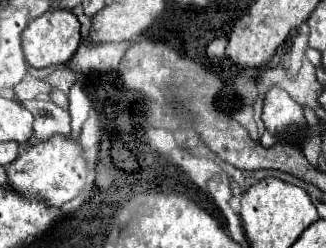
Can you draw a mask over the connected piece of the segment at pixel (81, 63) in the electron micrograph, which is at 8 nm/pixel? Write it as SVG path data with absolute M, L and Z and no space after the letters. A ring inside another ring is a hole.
M84 41L76 55L70 59L68 67L76 73L88 73L92 69L96 71L116 71L118 61L122 59L126 47L130 41L122 43L94 43L94 41Z

